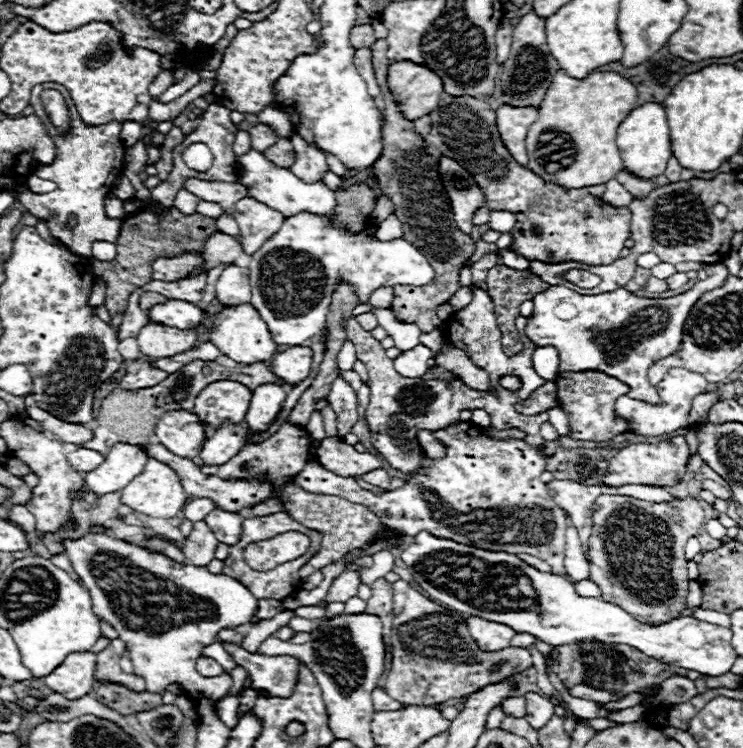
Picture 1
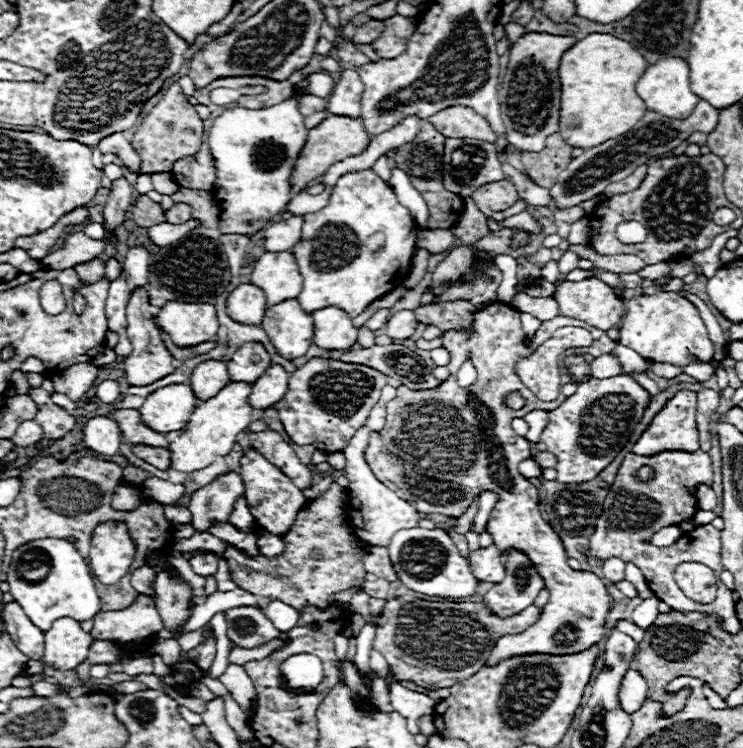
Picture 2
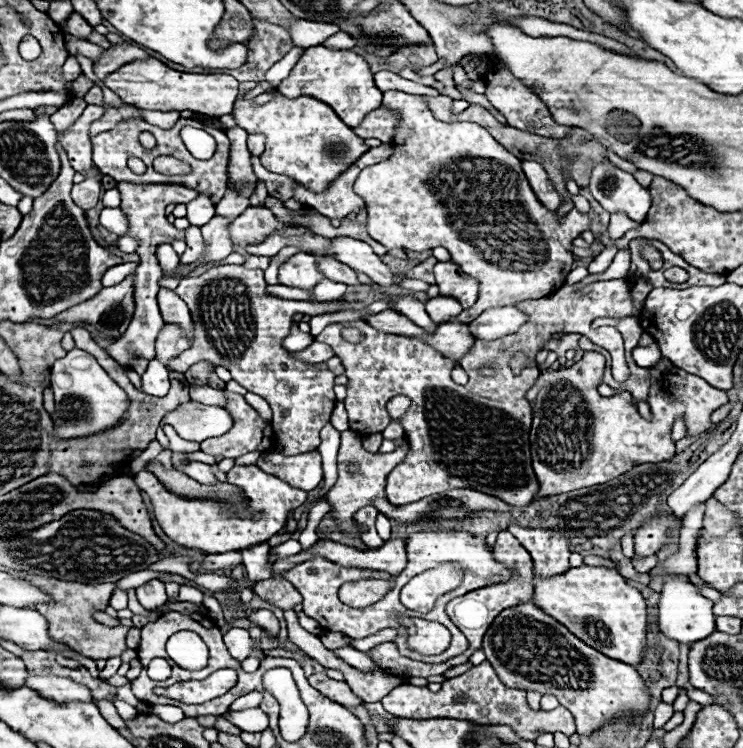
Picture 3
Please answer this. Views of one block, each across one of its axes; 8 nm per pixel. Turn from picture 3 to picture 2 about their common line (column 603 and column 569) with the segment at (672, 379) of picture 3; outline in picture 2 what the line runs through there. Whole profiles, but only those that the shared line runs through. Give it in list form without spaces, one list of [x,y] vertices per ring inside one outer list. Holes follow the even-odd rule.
[[[566,356],[564,364],[570,372],[572,382],[578,388],[556,410],[548,412],[550,420],[540,440],[536,442],[536,450],[556,456],[556,482],[580,484],[594,480],[626,446],[634,426],[640,422],[644,408],[650,402],[650,394],[632,376],[626,374],[604,380],[594,378],[590,372],[590,364],[584,360],[584,356]],[[584,376],[590,376],[590,380],[582,382]],[[626,396],[630,400],[624,402]]]

